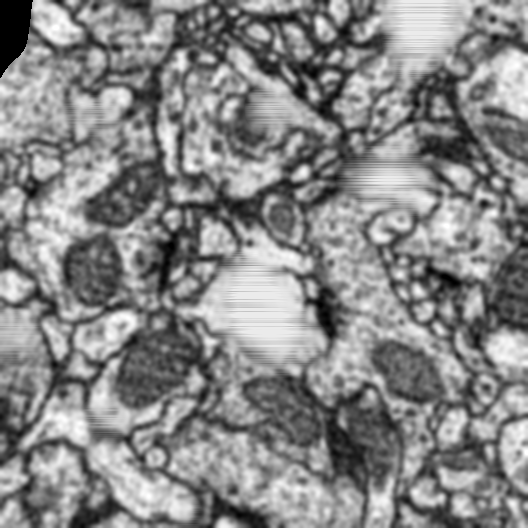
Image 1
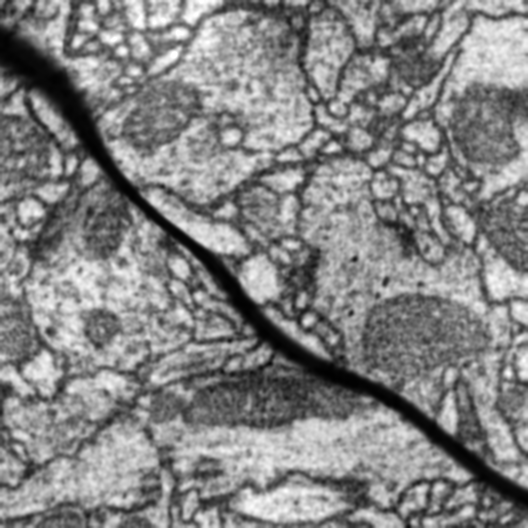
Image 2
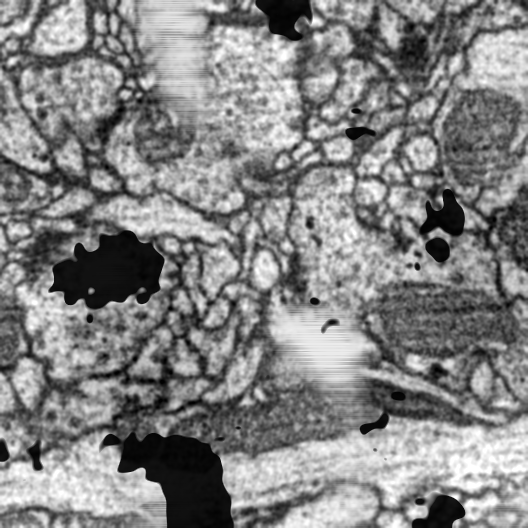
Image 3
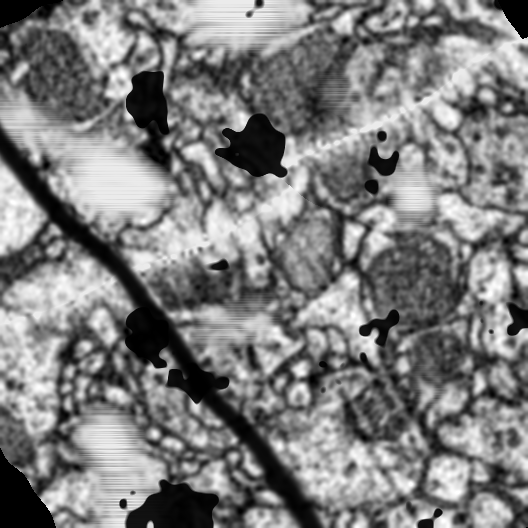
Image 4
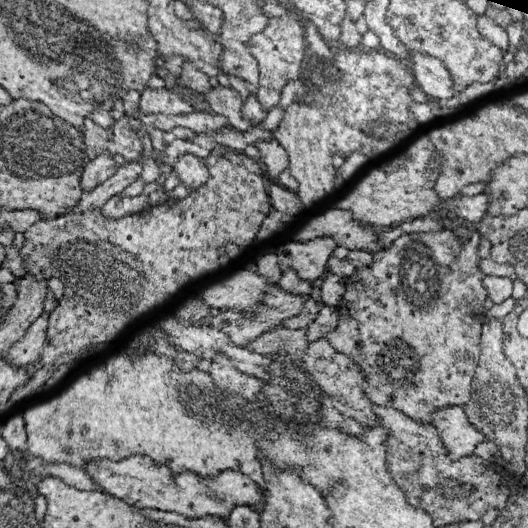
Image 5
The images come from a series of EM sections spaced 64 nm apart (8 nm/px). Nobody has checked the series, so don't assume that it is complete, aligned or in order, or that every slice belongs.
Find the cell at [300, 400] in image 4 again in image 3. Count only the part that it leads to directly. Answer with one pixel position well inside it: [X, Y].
[174, 247]

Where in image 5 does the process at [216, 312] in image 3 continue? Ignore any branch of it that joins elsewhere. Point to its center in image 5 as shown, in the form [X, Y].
[289, 284]

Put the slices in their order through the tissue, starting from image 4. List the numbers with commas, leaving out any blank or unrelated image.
4, 1, 5, 2, 3

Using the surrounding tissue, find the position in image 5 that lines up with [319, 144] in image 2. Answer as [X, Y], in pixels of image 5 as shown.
[267, 153]

